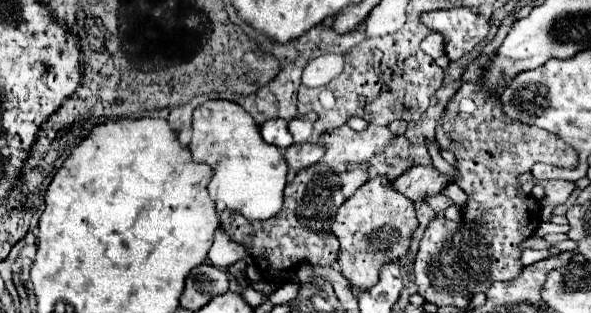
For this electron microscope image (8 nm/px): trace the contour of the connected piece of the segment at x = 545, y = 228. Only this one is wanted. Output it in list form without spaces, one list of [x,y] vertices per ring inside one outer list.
[[[541,223],[539,229],[533,233],[533,237],[545,237],[551,233],[565,233],[567,234],[570,227],[568,224],[565,225],[553,225],[553,223]]]

